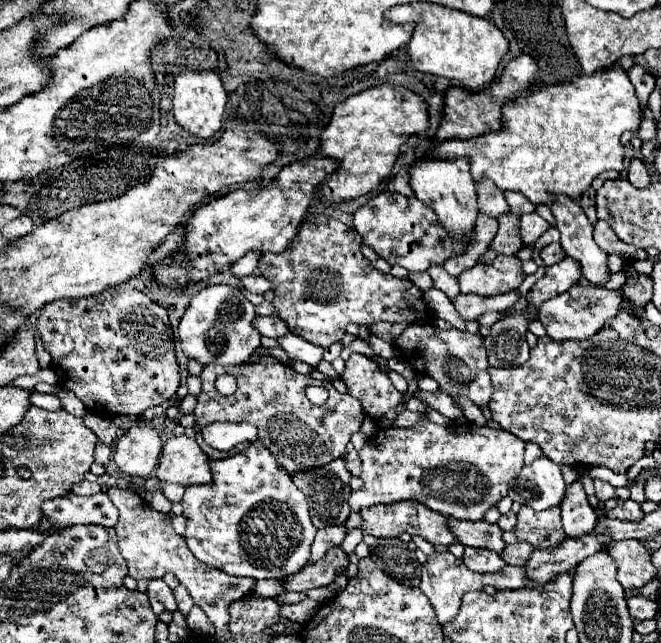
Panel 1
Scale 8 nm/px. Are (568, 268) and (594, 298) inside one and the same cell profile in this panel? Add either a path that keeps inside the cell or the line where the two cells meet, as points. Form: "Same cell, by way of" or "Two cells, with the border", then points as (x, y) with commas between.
Two cells, with the border (538, 308), (541, 308), (545, 301), (565, 293), (573, 285), (578, 284)

